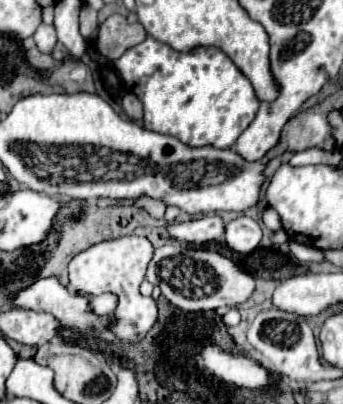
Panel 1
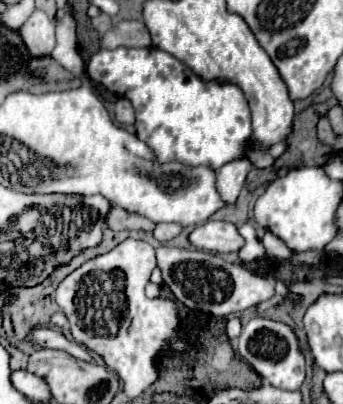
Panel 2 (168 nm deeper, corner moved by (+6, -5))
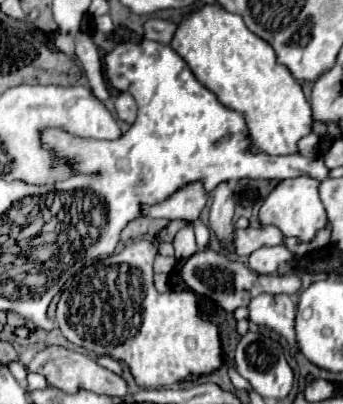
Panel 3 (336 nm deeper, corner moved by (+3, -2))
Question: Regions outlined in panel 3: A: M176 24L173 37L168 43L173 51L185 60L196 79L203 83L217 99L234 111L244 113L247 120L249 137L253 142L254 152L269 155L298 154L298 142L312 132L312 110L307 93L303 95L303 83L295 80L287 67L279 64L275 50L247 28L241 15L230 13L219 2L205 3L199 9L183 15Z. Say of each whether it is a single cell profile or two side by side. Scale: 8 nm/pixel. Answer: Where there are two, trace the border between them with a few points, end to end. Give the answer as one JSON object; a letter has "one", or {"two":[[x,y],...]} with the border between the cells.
{"A":"one"}

